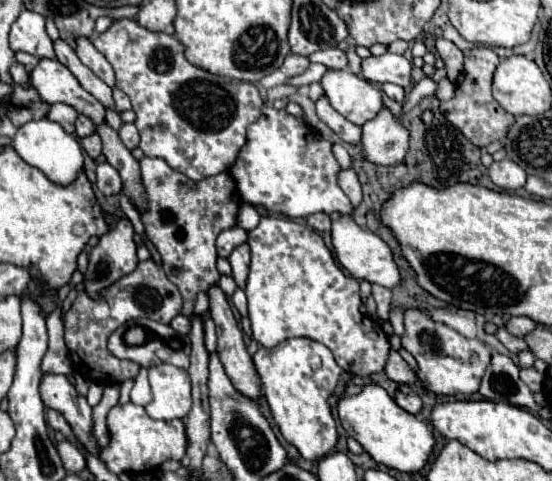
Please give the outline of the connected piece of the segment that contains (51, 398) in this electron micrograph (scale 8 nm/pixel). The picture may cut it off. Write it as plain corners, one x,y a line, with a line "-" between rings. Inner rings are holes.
44,374
42,384
40,384
40,394
48,408
62,412
62,416
70,424
78,444
88,454
100,458
100,446
92,434
92,430
94,430
92,408
88,406
86,398
82,398
76,392
76,388
68,382
68,378
56,376
56,374

